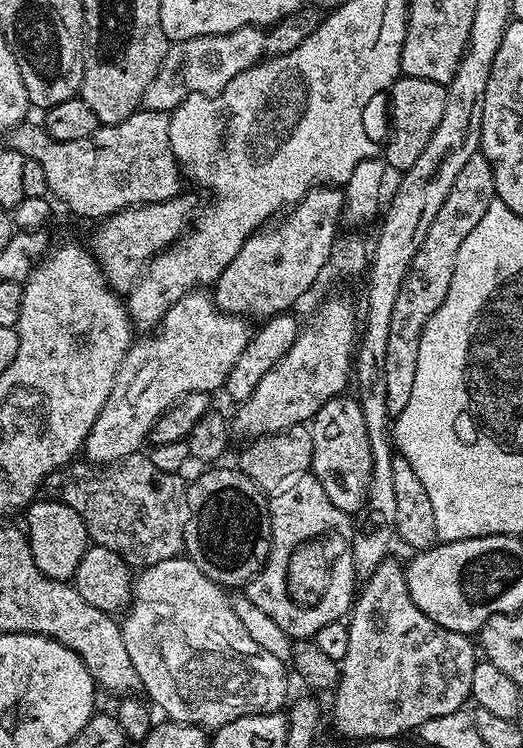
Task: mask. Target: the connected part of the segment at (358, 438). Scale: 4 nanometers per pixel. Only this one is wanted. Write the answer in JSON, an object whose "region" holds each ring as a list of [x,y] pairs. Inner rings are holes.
{"region":[[[341,394],[328,400],[318,409],[310,424],[312,433],[311,475],[318,478],[322,490],[330,502],[340,504],[340,488],[348,492],[359,493],[367,488],[372,473],[372,455],[370,442],[366,434],[366,422],[362,418],[359,399]]]}

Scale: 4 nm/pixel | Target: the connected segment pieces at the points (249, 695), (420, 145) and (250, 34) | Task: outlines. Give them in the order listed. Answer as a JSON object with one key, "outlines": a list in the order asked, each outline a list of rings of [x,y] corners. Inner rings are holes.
{"outlines":[[[[184,559],[149,563],[136,580],[137,604],[133,606],[132,613],[122,620],[122,631],[126,650],[131,654],[137,648],[144,648],[134,656],[139,683],[144,686],[153,684],[152,696],[157,706],[165,708],[175,723],[199,724],[205,730],[221,728],[239,716],[283,709],[284,695],[288,692],[285,661],[274,658],[270,650],[262,650],[262,646],[246,634],[225,589],[211,580],[195,559]]],[[[401,75],[390,89],[391,96],[392,137],[385,148],[383,145],[382,156],[389,169],[397,168],[397,173],[403,174],[410,170],[410,166],[414,166],[414,162],[418,162],[418,158],[422,158],[430,138],[434,138],[434,132],[438,130],[438,124],[442,122],[446,111],[448,90],[445,85],[430,82],[430,78]]],[[[255,26],[239,28],[217,36],[199,36],[189,40],[177,40],[171,45],[154,78],[146,90],[143,107],[149,112],[171,113],[190,94],[215,96],[226,86],[226,82],[238,78],[242,70],[259,64],[265,55],[265,29]]]]}

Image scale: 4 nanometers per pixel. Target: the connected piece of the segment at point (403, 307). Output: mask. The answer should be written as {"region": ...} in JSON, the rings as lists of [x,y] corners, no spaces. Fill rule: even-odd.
{"region":[[[483,158],[466,162],[458,178],[454,178],[454,186],[450,186],[450,194],[446,194],[442,210],[434,214],[434,222],[430,222],[430,230],[426,230],[426,238],[422,246],[418,246],[418,254],[414,254],[414,262],[402,282],[402,290],[398,290],[398,298],[390,314],[390,328],[396,328],[396,336],[408,336],[408,332],[426,327],[438,306],[442,306],[450,290],[450,278],[454,274],[458,250],[466,234],[470,234],[470,230],[482,222],[482,214],[486,214],[495,199],[496,187],[492,181],[491,164]]]}

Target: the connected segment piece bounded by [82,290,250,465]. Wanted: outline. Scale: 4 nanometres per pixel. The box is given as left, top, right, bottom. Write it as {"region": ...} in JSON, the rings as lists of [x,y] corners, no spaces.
{"region":[[[193,290],[174,302],[174,306],[160,321],[158,331],[152,334],[157,336],[152,336],[149,340],[137,339],[129,348],[128,355],[116,371],[110,398],[106,398],[106,406],[102,406],[90,434],[84,440],[82,450],[98,450],[100,446],[104,446],[104,465],[114,464],[127,456],[135,456],[143,449],[140,447],[144,440],[146,444],[151,437],[152,428],[161,414],[167,412],[182,397],[191,392],[212,394],[215,393],[215,388],[223,389],[230,370],[234,370],[234,362],[238,362],[238,354],[246,350],[250,339],[250,324],[247,319],[222,312],[215,299],[206,293],[204,290]]]}

